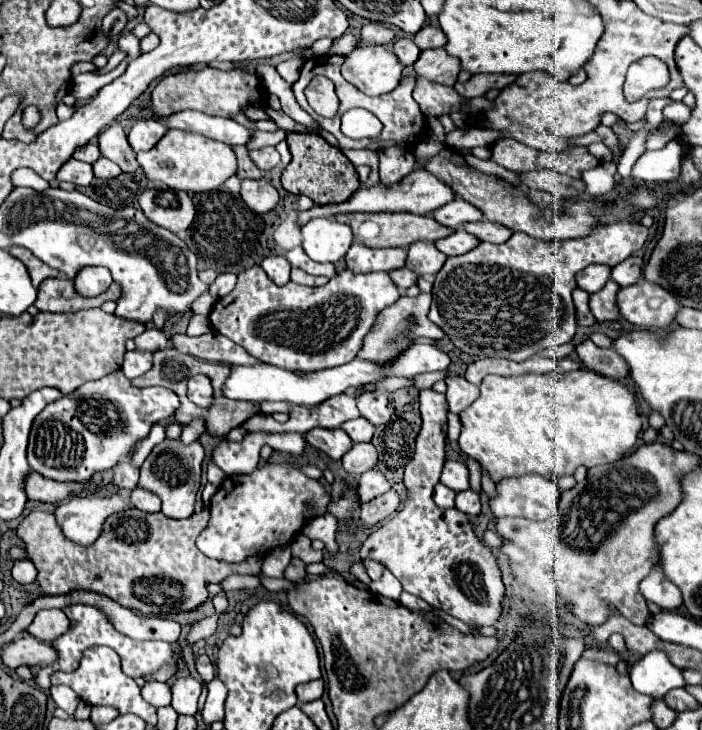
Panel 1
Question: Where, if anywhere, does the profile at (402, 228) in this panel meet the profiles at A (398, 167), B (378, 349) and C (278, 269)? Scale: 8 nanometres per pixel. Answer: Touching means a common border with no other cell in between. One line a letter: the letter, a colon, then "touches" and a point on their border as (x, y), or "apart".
A: apart
B: apart
C: apart

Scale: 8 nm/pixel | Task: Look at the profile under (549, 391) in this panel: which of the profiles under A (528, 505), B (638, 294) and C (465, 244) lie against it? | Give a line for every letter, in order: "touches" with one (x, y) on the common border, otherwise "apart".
A: touches (525, 474)
B: apart
C: apart

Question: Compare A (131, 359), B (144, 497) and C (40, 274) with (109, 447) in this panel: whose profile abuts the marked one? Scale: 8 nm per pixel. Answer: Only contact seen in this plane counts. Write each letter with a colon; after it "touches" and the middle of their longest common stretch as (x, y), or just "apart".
A: touches (124, 374)
B: apart
C: apart

